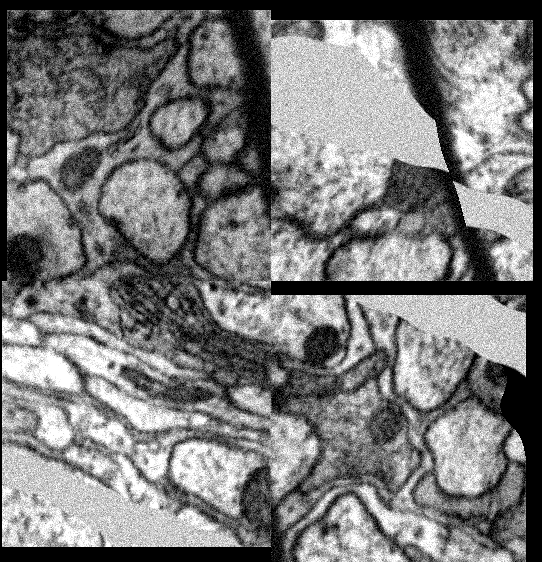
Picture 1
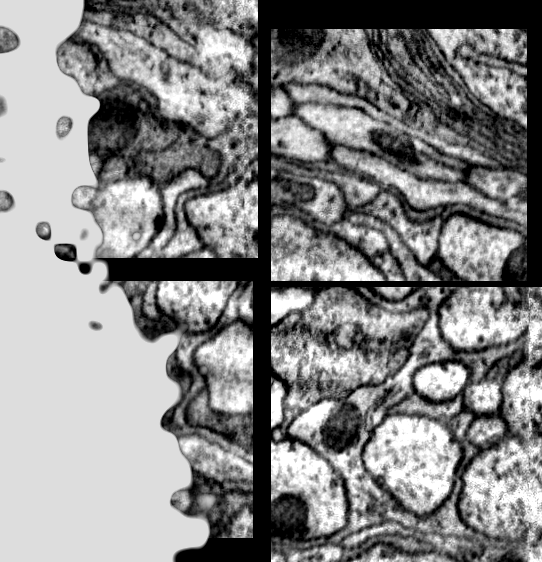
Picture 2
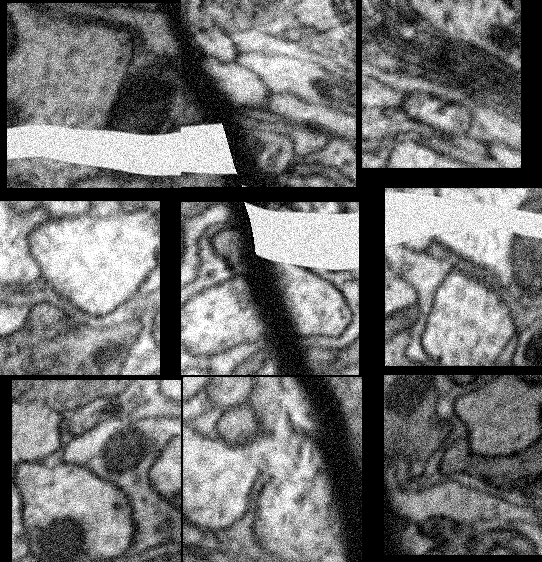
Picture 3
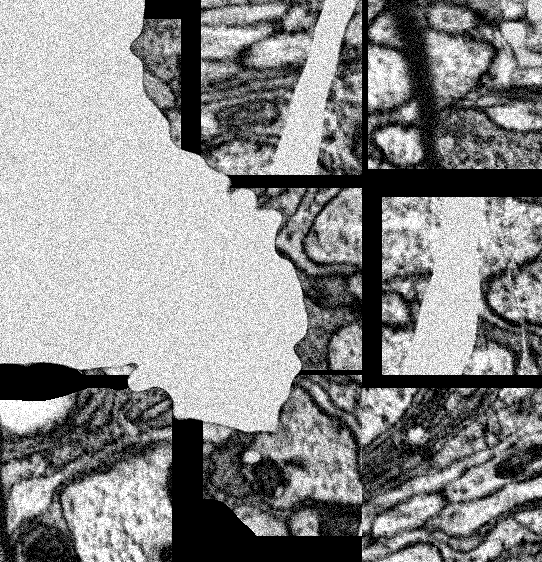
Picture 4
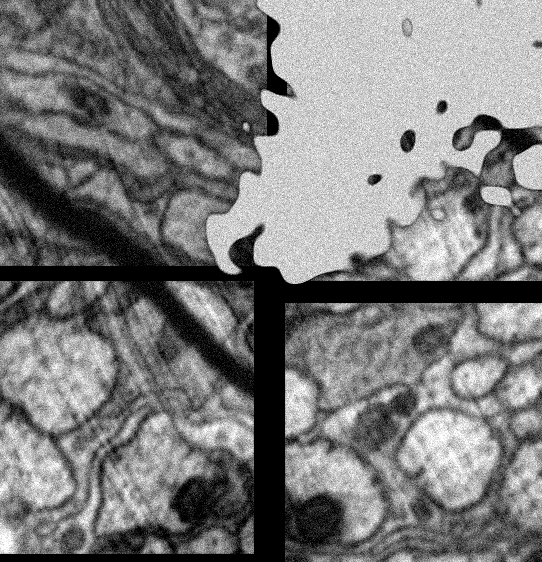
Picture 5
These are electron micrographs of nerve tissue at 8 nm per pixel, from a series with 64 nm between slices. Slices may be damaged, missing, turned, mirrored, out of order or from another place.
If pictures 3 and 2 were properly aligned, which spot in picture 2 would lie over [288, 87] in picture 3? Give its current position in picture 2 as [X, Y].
[336, 132]

